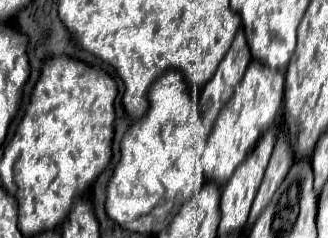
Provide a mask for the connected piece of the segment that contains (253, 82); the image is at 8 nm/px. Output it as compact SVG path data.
M257 60L249 64L243 80L235 86L231 100L219 112L207 138L207 146L203 152L205 178L221 186L231 178L233 170L245 160L249 150L253 150L259 136L273 124L277 110L283 102L283 80L285 78L281 72L273 72L267 66L261 66L261 62Z

